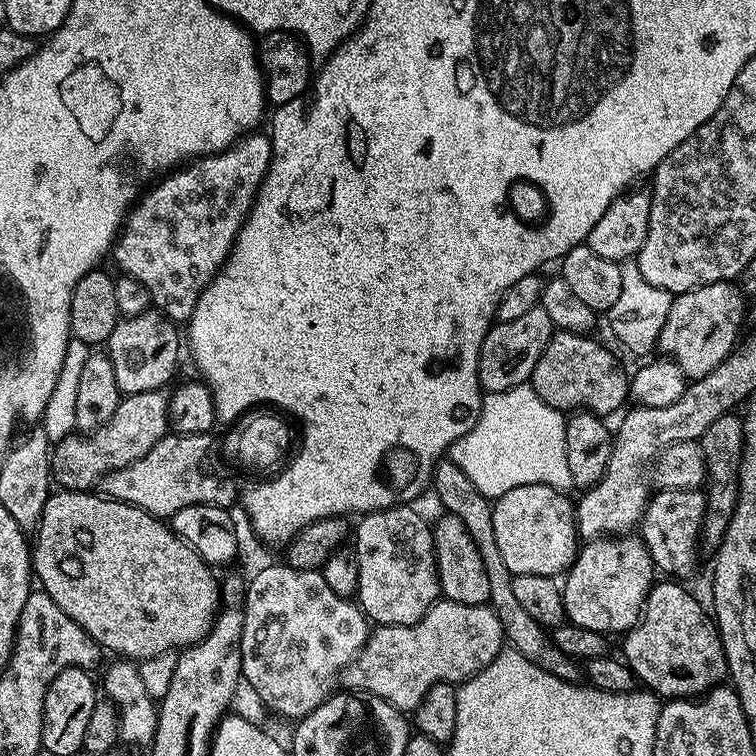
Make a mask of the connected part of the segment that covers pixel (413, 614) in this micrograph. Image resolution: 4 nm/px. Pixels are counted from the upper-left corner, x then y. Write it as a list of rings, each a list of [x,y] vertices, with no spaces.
[[[391,506],[389,508],[377,508],[367,514],[359,517],[360,525],[356,528],[356,552],[354,551],[354,559],[356,561],[356,569],[358,570],[358,603],[363,608],[365,615],[369,621],[375,622],[380,626],[390,624],[413,624],[418,622],[426,614],[426,610],[430,605],[436,603],[441,595],[440,576],[436,572],[436,550],[432,547],[432,528],[427,524],[418,513],[412,509],[412,506]]]

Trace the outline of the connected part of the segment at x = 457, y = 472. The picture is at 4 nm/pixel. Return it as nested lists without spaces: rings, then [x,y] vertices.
[[[442,458],[437,461],[433,468],[432,488],[433,490],[435,488],[445,507],[444,510],[465,522],[470,536],[474,538],[475,545],[478,546],[479,554],[482,556],[483,565],[486,566],[492,595],[491,607],[495,608],[496,616],[502,622],[505,635],[514,651],[522,654],[522,658],[537,664],[542,670],[546,670],[546,674],[554,674],[554,678],[562,678],[571,684],[581,683],[581,665],[575,659],[562,653],[552,643],[545,629],[537,624],[536,619],[518,603],[518,598],[514,598],[513,574],[506,566],[506,562],[502,562],[502,554],[498,550],[498,542],[494,538],[492,504],[489,499],[478,491],[470,482],[470,478],[466,476],[465,470],[459,467],[452,458]]]

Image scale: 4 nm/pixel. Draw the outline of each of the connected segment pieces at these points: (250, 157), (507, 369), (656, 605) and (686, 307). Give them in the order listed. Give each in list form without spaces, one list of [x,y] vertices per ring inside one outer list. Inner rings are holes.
[[[244,134],[219,151],[193,159],[193,164],[184,170],[169,171],[165,175],[169,176],[157,188],[149,187],[149,192],[139,197],[135,205],[137,208],[133,207],[127,213],[115,237],[110,255],[116,259],[117,266],[121,268],[119,271],[140,283],[148,291],[151,303],[173,322],[191,321],[200,301],[200,293],[223,269],[241,229],[252,215],[256,199],[260,195],[260,187],[273,164],[271,139],[267,135],[252,135],[256,134]]]
[[[543,306],[526,310],[526,314],[510,318],[510,322],[493,323],[480,347],[478,374],[481,389],[485,393],[505,392],[508,388],[525,383],[531,377],[542,350],[546,350],[553,331],[552,319]]]
[[[664,578],[661,584],[653,583],[644,599],[644,610],[640,619],[623,637],[623,659],[636,675],[637,681],[660,698],[692,698],[717,687],[723,681],[720,679],[728,676],[728,659],[715,619],[710,615],[709,609],[704,609],[680,584],[683,583],[672,578]]]
[[[719,280],[706,286],[698,286],[689,292],[679,293],[672,301],[672,309],[660,336],[660,344],[668,351],[665,353],[675,358],[685,377],[691,381],[701,380],[706,374],[710,374],[710,370],[717,368],[741,339],[745,293],[740,293],[736,286],[735,283]]]

